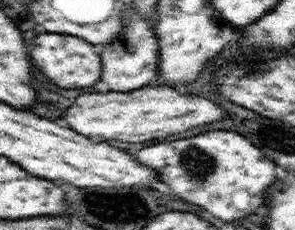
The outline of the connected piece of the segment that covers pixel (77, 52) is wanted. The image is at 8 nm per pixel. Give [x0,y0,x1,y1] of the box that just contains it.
[30,34,102,88]

